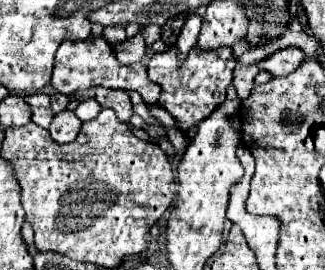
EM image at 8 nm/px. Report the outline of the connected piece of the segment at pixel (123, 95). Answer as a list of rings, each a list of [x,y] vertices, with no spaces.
[[[95,88],[95,100],[103,108],[113,108],[117,118],[123,122],[129,122],[133,114],[133,106],[129,100],[129,94],[123,90],[107,90],[107,88]]]

